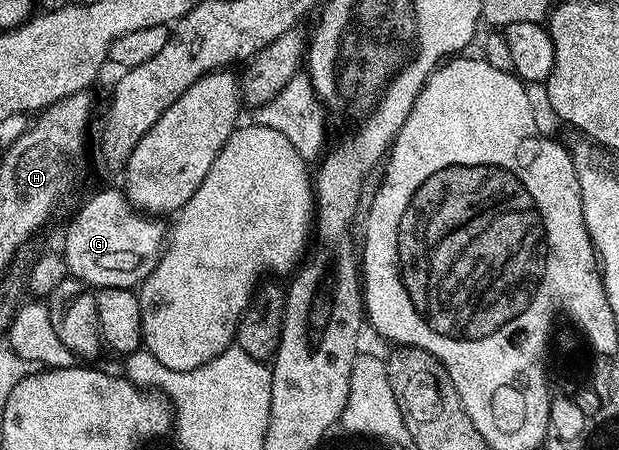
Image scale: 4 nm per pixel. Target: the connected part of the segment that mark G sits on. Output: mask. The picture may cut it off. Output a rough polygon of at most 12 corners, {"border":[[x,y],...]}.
{"border":[[125,191],[82,204],[60,251],[94,290],[141,285],[164,224]]}

